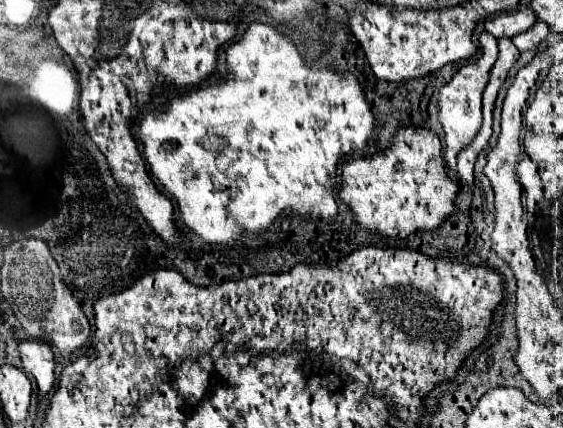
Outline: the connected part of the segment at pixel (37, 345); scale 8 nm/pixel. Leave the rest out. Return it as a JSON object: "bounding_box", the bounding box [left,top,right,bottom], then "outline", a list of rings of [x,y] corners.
{"bounding_box":[19,340,55,398],"outline":[[[25,340],[19,344],[19,354],[27,374],[33,374],[39,386],[39,398],[45,398],[55,384],[55,360],[49,344],[39,340]]]}

